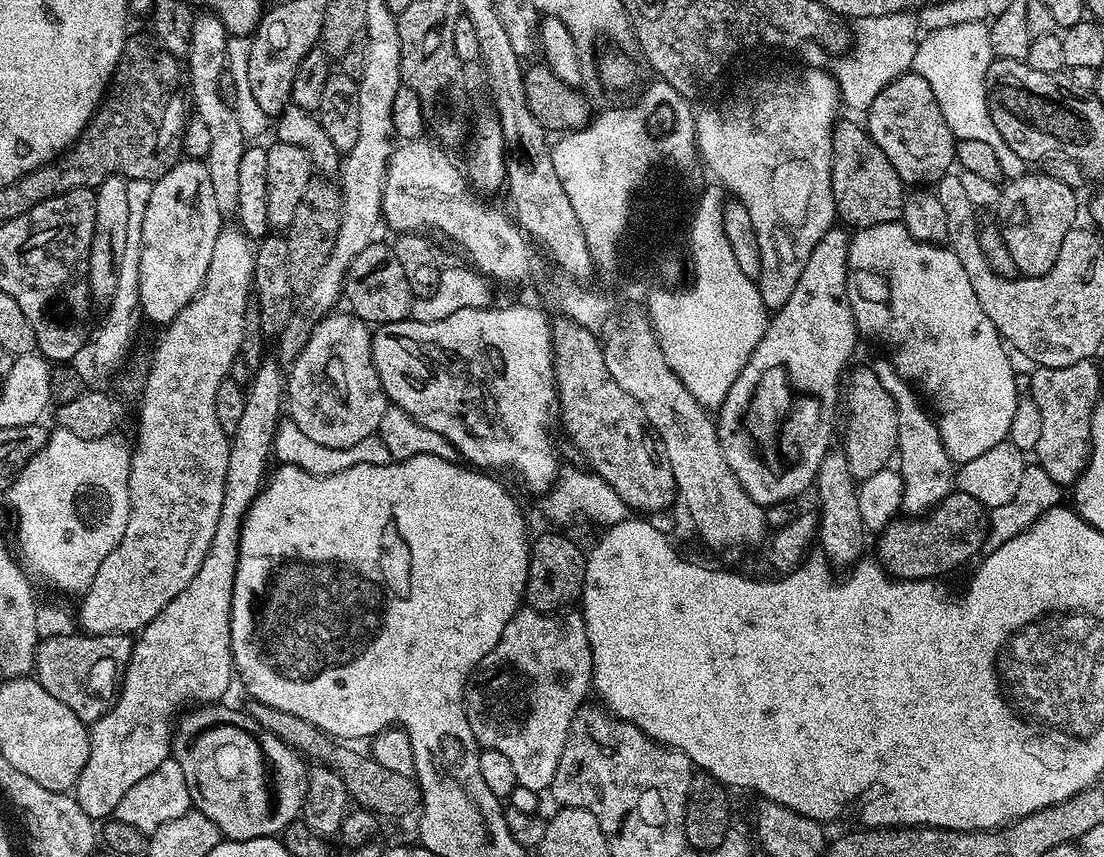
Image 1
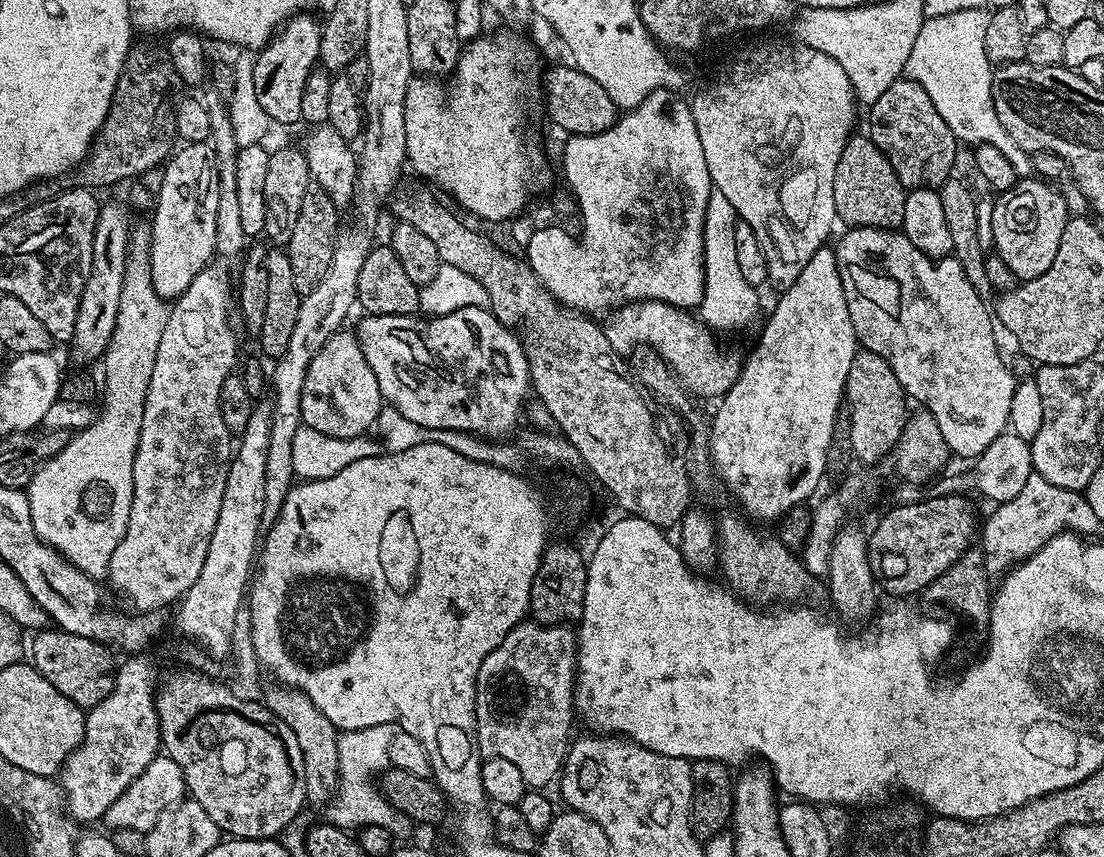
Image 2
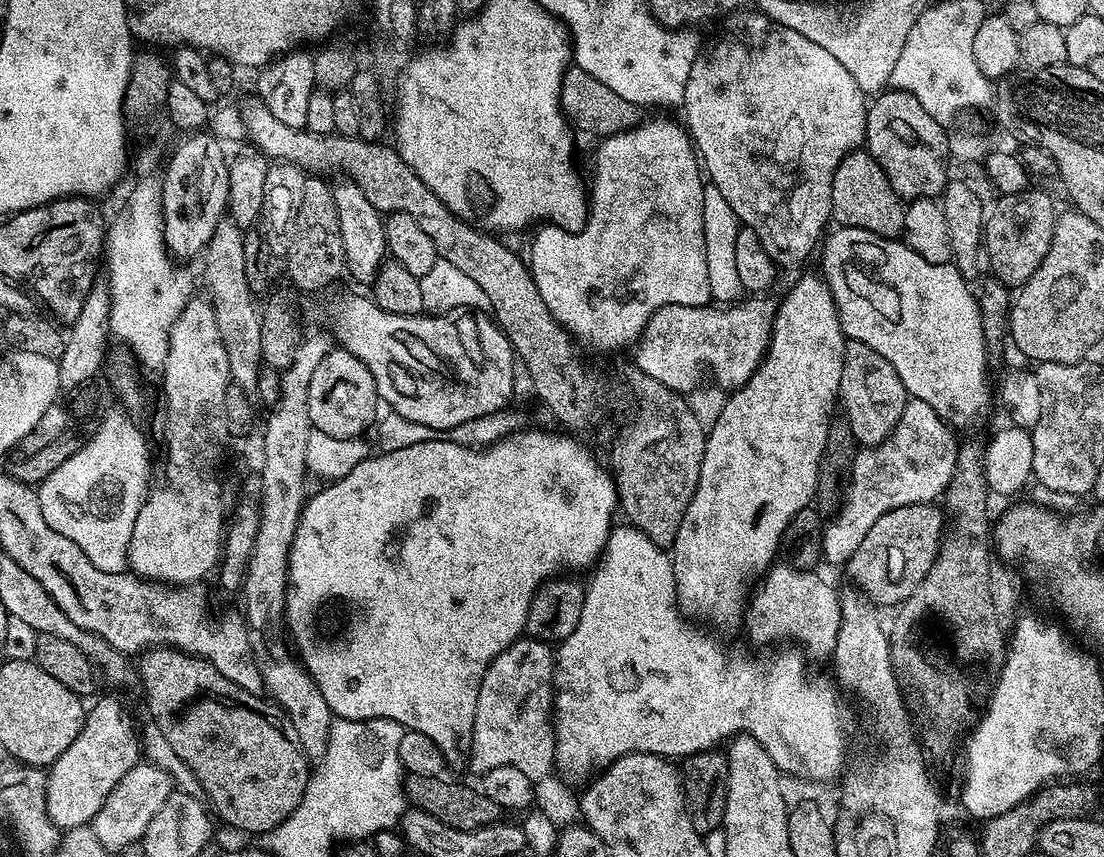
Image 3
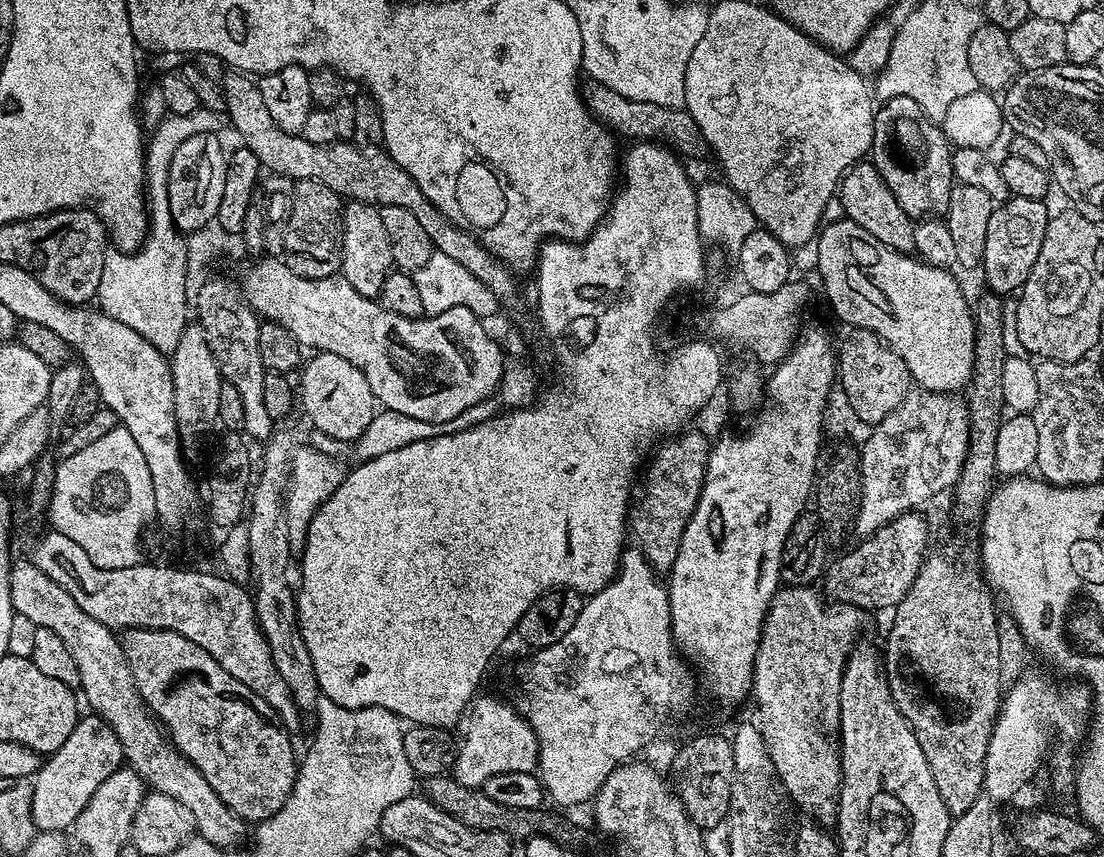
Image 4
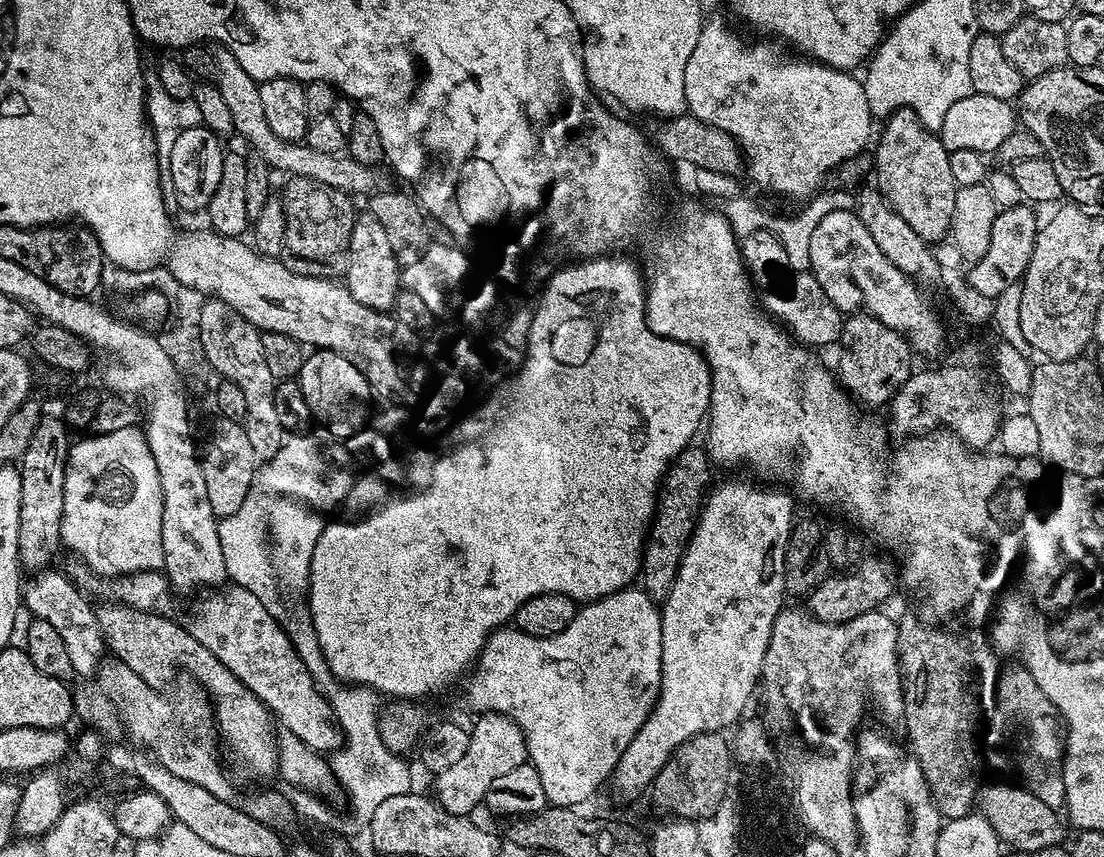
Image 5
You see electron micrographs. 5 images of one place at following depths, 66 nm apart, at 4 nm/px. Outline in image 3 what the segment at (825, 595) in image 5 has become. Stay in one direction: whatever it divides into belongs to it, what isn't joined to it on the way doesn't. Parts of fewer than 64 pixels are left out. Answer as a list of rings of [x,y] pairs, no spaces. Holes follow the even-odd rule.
[[[939,503],[898,506],[870,527],[846,568],[852,571],[859,591],[869,596],[873,604],[899,606],[918,590],[922,578],[930,574],[930,566],[934,566],[945,535],[946,512]]]

